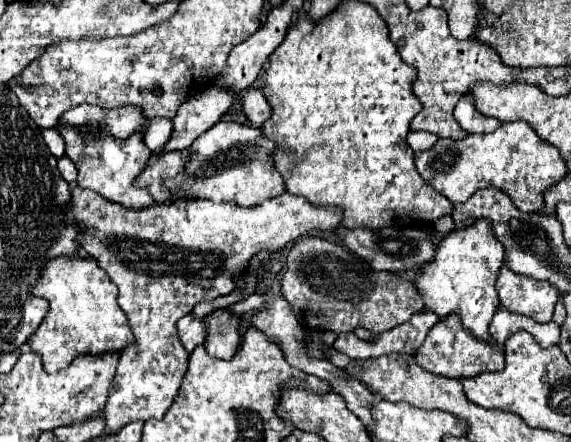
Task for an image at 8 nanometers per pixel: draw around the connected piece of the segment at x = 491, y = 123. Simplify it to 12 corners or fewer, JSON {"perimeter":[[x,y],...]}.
{"perimeter":[[470,97],[454,107],[454,117],[466,133],[488,133],[500,121],[474,109]]}

